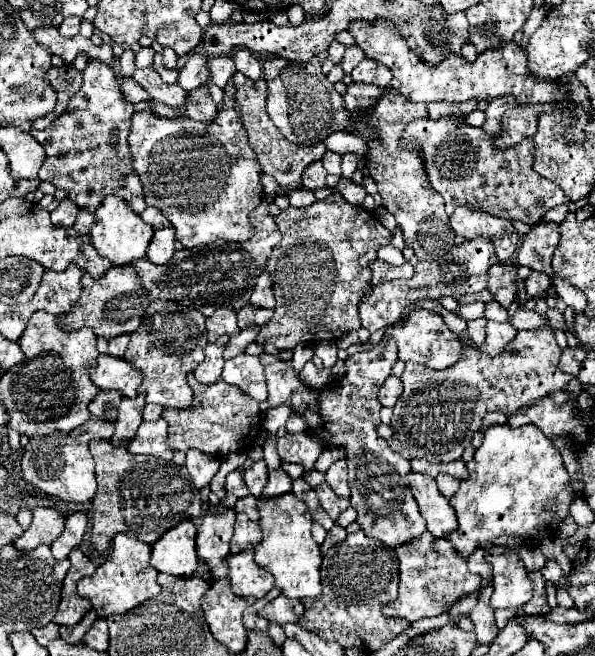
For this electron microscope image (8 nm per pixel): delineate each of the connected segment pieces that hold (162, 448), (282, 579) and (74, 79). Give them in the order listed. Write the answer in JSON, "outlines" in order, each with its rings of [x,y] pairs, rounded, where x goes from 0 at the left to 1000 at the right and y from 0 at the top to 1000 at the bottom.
{"outlines":[[[[274,637],[261,643],[240,643],[227,662],[227,668],[217,674],[220,692],[254,692],[271,701],[287,701],[291,686],[281,680],[281,646]]],[[[489,750],[455,762],[435,762],[435,802],[442,808],[442,823],[429,832],[429,857],[459,875],[466,896],[486,915],[529,912],[539,909],[539,832],[523,817],[523,784],[516,771],[496,759]]],[[[103,98],[103,101],[89,104],[79,113],[79,119],[82,119],[86,131],[96,137],[96,162],[82,177],[76,177],[55,189],[55,195],[62,195],[62,198],[79,195],[89,180],[109,174],[116,152],[126,146],[126,140],[136,137],[136,128],[139,128],[139,110],[129,107],[123,98]]]]}

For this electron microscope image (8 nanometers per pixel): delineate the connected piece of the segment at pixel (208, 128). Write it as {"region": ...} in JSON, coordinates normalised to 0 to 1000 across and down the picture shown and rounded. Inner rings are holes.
{"region":[[[392,125],[378,131],[378,168],[358,186],[328,186],[321,180],[271,180],[254,168],[227,171],[220,180],[217,226],[224,238],[224,256],[240,277],[247,314],[267,317],[297,354],[297,366],[311,378],[351,372],[365,363],[388,369],[412,369],[425,360],[418,348],[418,323],[432,317],[442,302],[439,253],[432,253],[429,232],[418,226],[405,183],[392,168]]]}

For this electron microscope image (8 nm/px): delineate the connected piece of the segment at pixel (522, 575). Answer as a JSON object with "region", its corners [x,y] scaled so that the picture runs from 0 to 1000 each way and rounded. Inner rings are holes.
{"region":[[[818,841],[818,857],[829,863],[829,909],[825,924],[835,927],[876,927],[896,909],[896,887],[876,851],[866,841],[829,848]]]}

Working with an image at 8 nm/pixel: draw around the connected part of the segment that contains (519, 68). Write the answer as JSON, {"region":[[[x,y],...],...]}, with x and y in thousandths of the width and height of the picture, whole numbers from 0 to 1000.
{"region":[[[593,30],[587,49],[597,67],[610,73],[613,85],[647,98],[657,113],[657,131],[674,143],[687,146],[694,155],[782,155],[788,149],[829,152],[835,146],[862,143],[872,159],[906,159],[906,155],[939,155],[953,149],[953,137],[939,122],[909,122],[889,110],[889,88],[872,67],[855,64],[842,73],[808,79],[798,95],[785,95],[778,85],[751,85],[734,104],[718,104],[684,70],[681,58],[650,30],[634,30],[634,37],[613,37],[613,30]]]}

